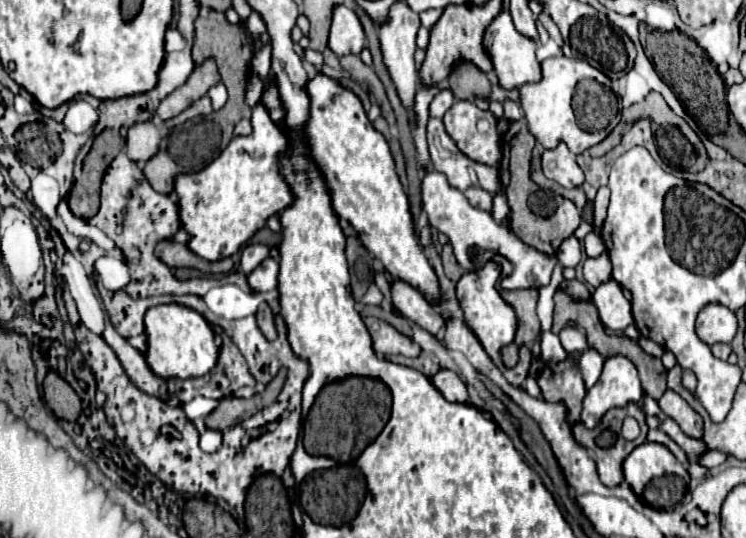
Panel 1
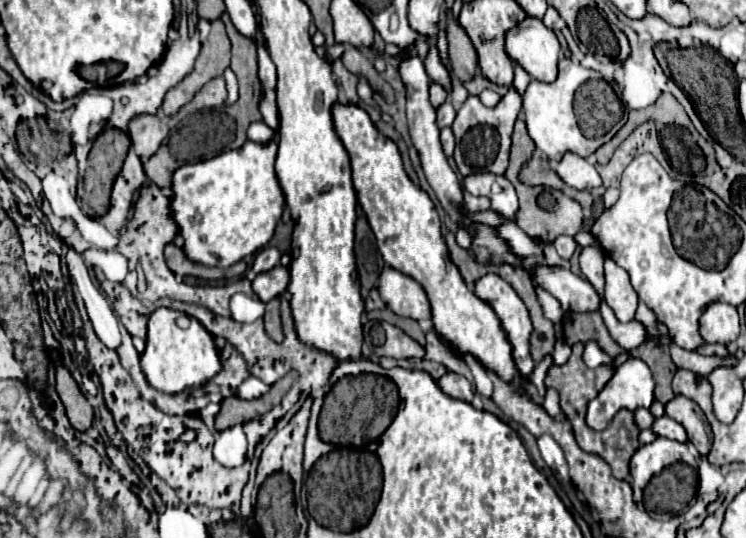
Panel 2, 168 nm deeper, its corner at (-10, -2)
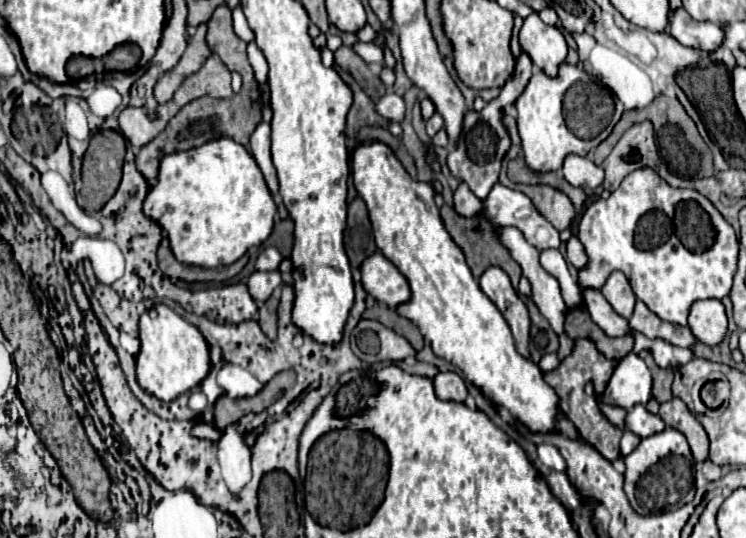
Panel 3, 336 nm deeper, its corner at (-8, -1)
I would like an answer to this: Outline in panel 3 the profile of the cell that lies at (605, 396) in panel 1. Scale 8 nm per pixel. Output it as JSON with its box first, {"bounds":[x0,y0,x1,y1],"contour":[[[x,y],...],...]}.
{"bounds":[602,353,652,409],"contour":[[[628,353],[616,365],[602,399],[608,405],[632,409],[638,403],[642,405],[648,403],[650,389],[652,389],[652,377],[646,363],[636,353]]]}

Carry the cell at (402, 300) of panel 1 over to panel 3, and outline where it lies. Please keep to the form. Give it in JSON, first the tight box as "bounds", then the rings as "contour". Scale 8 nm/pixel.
{"bounds":[360,251,410,307],"contour":[[[380,251],[372,253],[360,265],[362,287],[378,301],[396,307],[410,299],[410,287],[406,277],[388,261]]]}

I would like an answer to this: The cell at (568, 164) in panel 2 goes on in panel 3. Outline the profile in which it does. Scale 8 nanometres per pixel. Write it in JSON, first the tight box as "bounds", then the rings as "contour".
{"bounds":[564,155,604,189],"contour":[[[568,155],[564,159],[564,179],[574,187],[590,187],[596,189],[604,181],[604,169],[594,165],[588,157]]]}

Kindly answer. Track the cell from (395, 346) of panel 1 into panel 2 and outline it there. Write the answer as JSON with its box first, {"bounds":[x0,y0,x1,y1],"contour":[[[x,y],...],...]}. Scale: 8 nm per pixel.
{"bounds":[372,322,424,358],"contour":[[[378,322],[378,326],[384,332],[384,342],[380,346],[372,344],[372,350],[376,356],[390,356],[390,358],[424,358],[424,348],[414,342],[408,334],[398,330],[396,326],[388,322]]]}

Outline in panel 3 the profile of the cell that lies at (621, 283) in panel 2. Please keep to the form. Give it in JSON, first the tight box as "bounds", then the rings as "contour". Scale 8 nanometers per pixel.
{"bounds":[600,271,636,319],"contour":[[[614,271],[600,291],[606,297],[606,301],[616,309],[616,313],[620,313],[626,319],[632,315],[636,297],[634,297],[630,283],[622,271]]]}

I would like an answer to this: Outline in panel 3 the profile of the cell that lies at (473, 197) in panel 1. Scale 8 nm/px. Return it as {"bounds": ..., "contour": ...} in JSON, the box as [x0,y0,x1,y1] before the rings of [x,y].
{"bounds":[454,183,482,217],"contour":[[[460,183],[458,189],[454,191],[454,211],[462,217],[474,217],[476,213],[482,211],[480,199],[464,183]]]}

